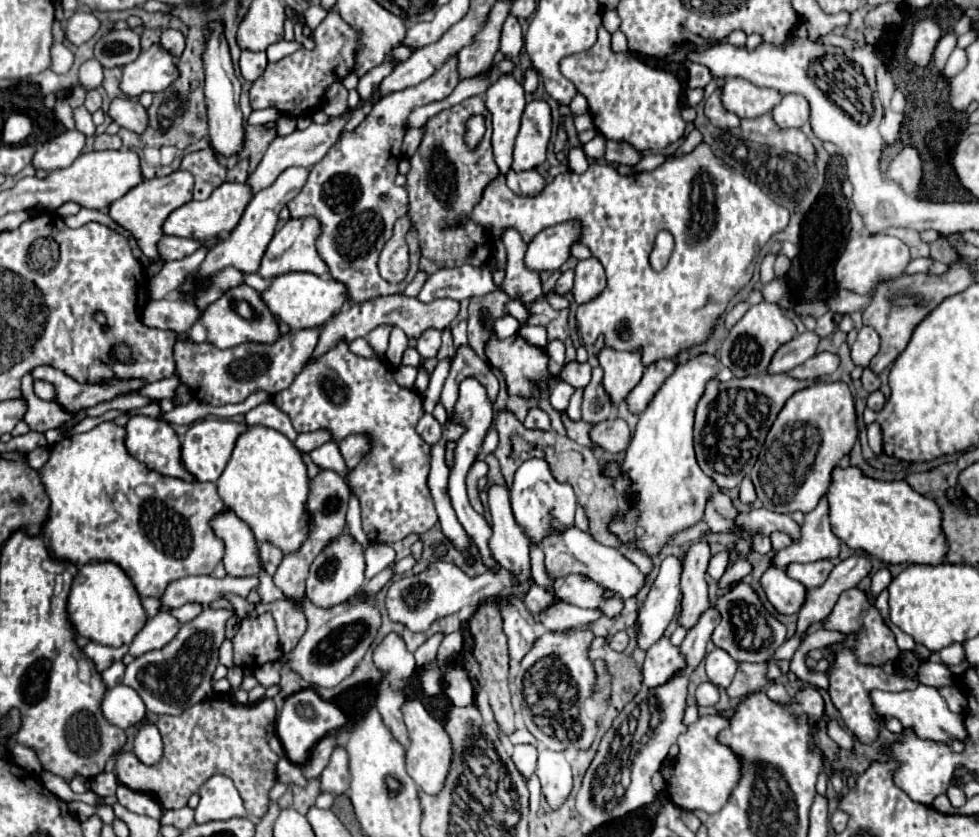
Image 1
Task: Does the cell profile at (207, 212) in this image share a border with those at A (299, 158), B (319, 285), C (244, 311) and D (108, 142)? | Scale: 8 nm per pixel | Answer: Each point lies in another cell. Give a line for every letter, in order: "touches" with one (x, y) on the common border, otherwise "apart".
A: touches (250, 187)
B: apart
C: apart
D: apart

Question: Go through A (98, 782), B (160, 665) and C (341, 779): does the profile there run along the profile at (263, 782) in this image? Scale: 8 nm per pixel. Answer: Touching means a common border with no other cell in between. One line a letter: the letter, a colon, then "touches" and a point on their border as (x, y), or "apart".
A: touches (116, 777)
B: touches (187, 708)
C: apart

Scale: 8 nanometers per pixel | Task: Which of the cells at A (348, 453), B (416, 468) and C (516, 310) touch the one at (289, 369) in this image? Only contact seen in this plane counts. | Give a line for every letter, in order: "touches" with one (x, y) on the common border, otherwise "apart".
A: apart
B: touches (294, 378)
C: apart

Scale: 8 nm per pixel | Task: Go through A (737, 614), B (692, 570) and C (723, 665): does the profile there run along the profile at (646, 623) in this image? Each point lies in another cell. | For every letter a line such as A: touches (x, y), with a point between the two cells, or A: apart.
A: apart
B: touches (679, 581)
C: apart

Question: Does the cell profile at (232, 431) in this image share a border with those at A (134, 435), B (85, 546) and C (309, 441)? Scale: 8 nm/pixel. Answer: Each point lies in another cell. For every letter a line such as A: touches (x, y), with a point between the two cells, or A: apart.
A: touches (183, 464)
B: touches (205, 481)
C: apart

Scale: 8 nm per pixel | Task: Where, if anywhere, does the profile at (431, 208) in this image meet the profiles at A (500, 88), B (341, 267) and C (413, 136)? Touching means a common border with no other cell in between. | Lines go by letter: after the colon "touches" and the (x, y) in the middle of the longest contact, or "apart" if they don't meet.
A: touches (491, 134)
B: touches (406, 244)
C: touches (420, 141)

